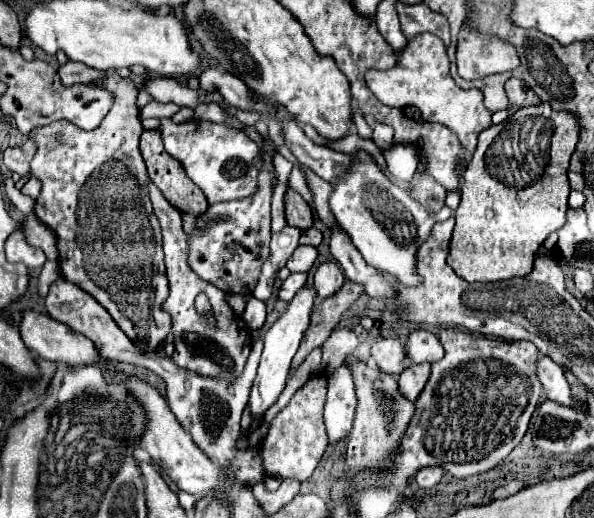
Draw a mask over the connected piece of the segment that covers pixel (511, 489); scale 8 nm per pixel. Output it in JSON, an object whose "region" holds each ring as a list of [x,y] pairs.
{"region":[[[508,479],[500,489],[496,489],[494,491],[494,499],[498,499],[498,497],[510,497],[512,493],[518,493],[522,487],[526,487],[526,483],[524,481],[518,481],[518,479]]]}

